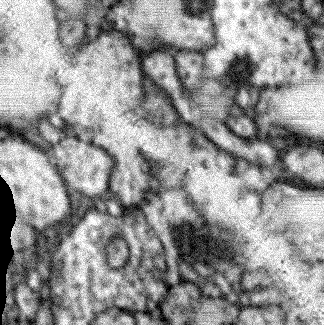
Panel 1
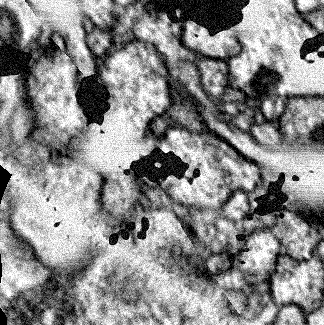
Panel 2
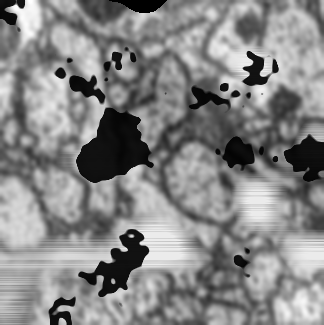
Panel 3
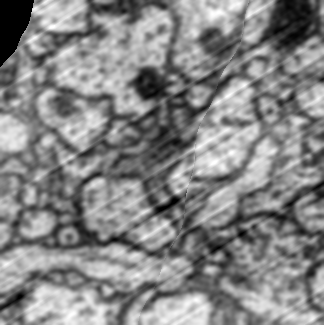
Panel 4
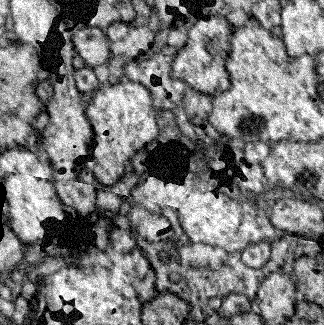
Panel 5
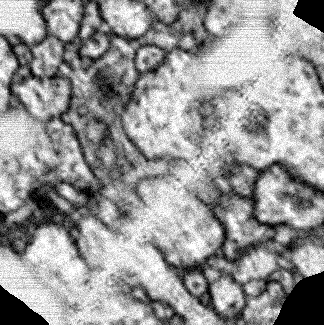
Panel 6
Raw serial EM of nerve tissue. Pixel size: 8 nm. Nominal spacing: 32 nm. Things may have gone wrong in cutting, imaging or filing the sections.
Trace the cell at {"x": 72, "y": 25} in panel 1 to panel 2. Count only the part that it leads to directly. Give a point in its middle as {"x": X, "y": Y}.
{"x": 99, "y": 41}

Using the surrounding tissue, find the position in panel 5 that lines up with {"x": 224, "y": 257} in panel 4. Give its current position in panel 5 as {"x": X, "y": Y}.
{"x": 102, "y": 240}

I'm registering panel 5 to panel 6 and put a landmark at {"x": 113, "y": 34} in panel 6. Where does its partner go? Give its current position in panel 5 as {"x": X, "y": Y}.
{"x": 254, "y": 297}

